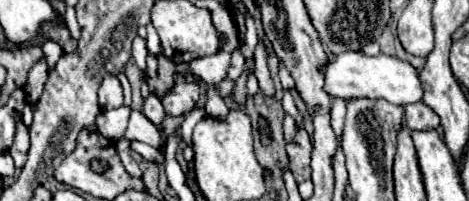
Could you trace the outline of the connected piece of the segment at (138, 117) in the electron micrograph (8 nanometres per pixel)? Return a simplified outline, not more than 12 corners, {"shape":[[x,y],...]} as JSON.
{"shape":[[132,111],[124,131],[128,141],[140,139],[152,147],[164,143],[154,123]]}

